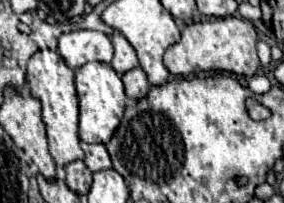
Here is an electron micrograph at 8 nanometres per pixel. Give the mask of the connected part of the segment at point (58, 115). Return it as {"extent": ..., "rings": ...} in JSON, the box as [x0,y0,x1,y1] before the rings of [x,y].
{"extent":[27,50,83,166],"rings":[[[39,50],[31,56],[27,62],[27,80],[31,84],[31,94],[39,98],[43,106],[43,122],[47,126],[47,138],[49,138],[49,152],[57,166],[67,166],[73,160],[83,160],[83,150],[79,146],[79,134],[77,134],[77,92],[75,92],[75,74],[65,64],[63,56],[51,50]]]}

